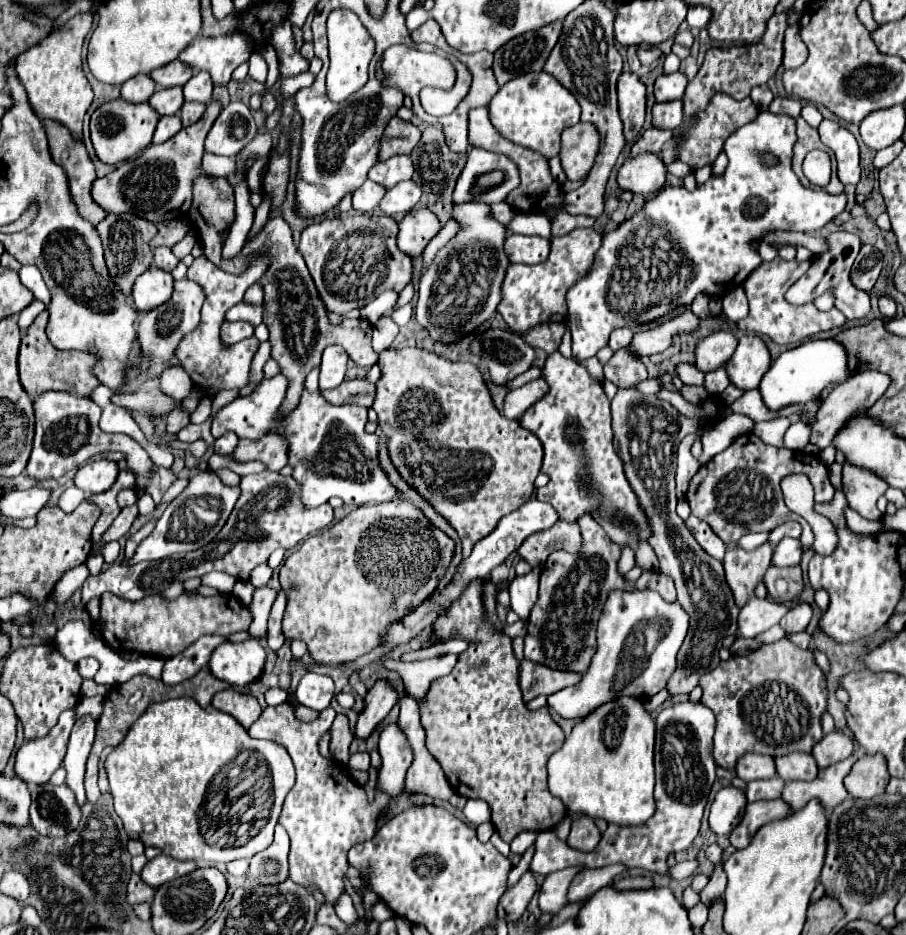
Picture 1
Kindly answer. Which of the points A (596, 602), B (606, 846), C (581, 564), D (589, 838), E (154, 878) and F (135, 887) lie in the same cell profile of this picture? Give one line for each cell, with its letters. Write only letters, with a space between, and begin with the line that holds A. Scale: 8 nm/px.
A C
B
D
E
F

